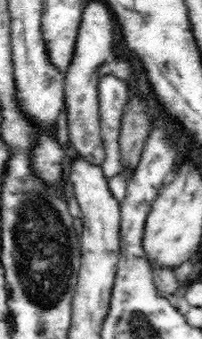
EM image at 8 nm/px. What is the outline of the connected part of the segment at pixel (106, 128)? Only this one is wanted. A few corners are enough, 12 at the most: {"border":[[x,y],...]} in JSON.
{"border":[[126,81],[98,82],[106,179],[122,173],[119,136]]}

